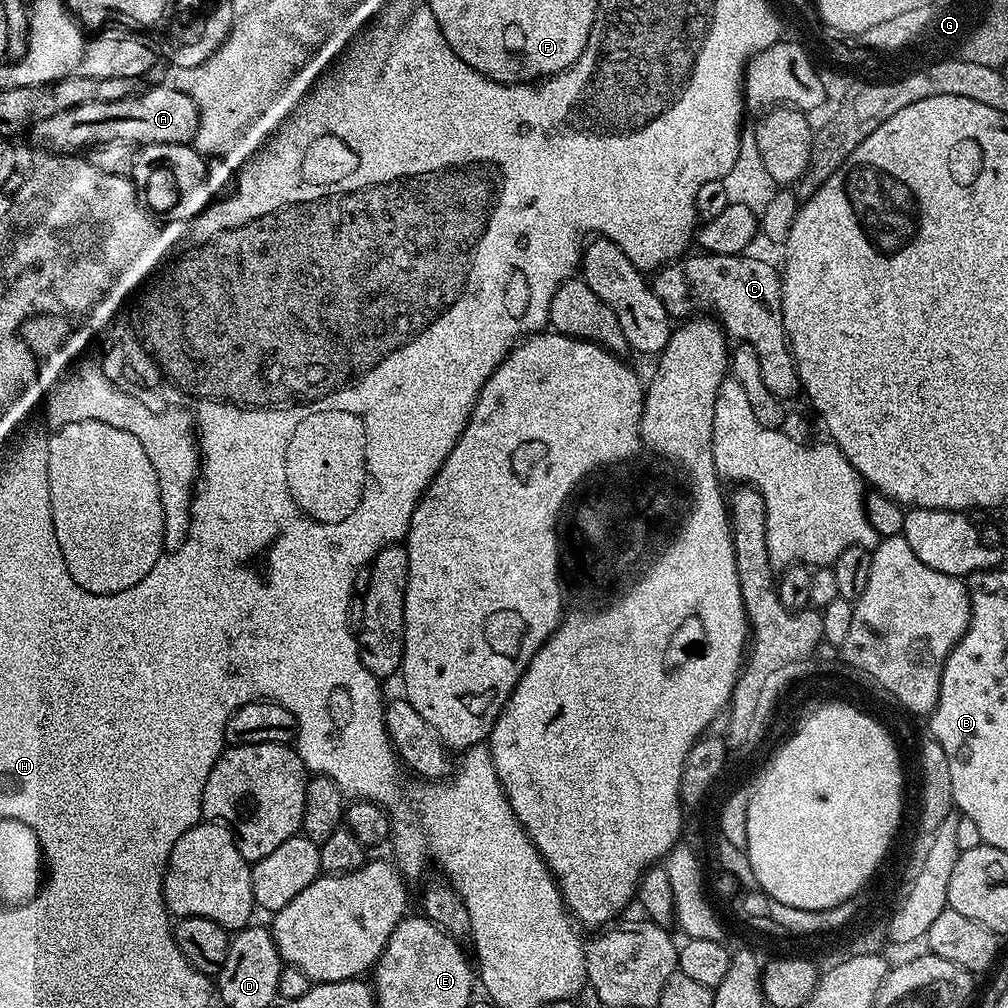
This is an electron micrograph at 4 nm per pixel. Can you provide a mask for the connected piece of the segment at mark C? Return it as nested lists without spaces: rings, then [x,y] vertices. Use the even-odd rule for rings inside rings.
[[[704,252],[700,256],[685,254],[665,264],[651,277],[654,294],[673,318],[692,318],[709,308],[717,324],[733,341],[748,344],[758,354],[762,382],[770,394],[787,398],[801,395],[802,385],[796,360],[788,343],[784,319],[780,313],[781,273],[775,263],[758,261],[747,254],[727,256]]]

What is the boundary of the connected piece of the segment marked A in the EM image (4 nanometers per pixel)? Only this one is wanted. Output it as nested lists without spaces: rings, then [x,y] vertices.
[[[152,88],[124,100],[114,102],[86,102],[62,114],[42,118],[32,125],[30,135],[52,154],[80,154],[102,142],[130,142],[145,144],[192,144],[198,130],[198,110],[194,102],[177,88]]]

